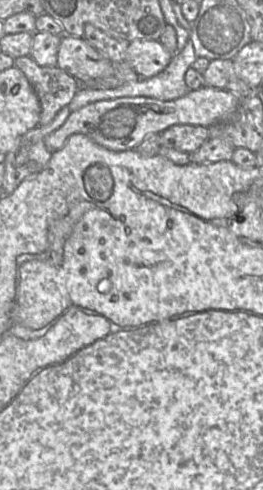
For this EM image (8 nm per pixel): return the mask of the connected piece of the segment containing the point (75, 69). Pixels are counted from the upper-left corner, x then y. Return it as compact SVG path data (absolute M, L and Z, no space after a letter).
M64 34L61 36L57 66L85 82L93 78L112 76L112 62L90 45L83 37Z

